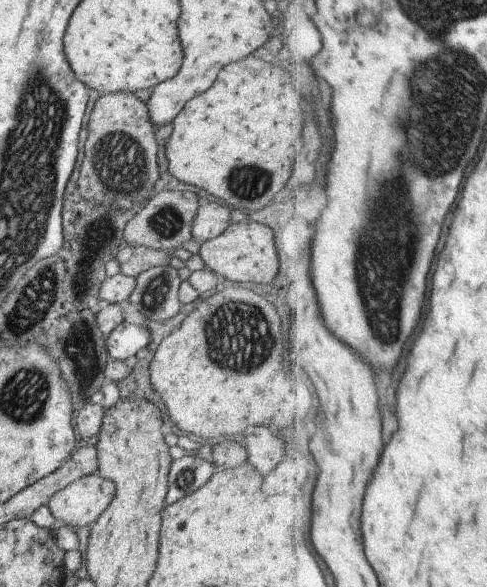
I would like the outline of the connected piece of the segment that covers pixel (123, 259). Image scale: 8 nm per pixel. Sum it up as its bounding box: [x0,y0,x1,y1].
[115,245,171,277]

